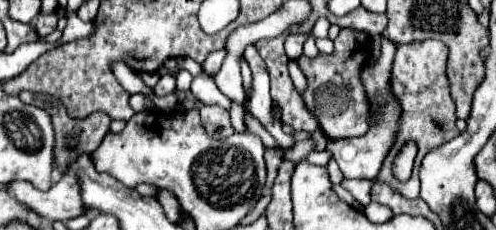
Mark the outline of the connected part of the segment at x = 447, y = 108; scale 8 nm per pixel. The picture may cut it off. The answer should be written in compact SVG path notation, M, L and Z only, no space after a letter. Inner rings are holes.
M427 39L427 41L415 41L407 45L397 45L397 53L391 67L391 93L397 97L397 103L401 105L401 117L399 117L399 129L395 135L395 145L391 147L391 153L387 153L383 167L379 175L373 179L373 183L383 181L397 193L401 193L407 199L417 199L420 193L419 169L423 157L433 149L439 147L451 139L455 139L461 131L457 129L455 121L455 103L449 93L449 79L447 79L447 45L443 41ZM407 139L417 141L418 152L413 166L413 177L405 183L399 183L391 173L393 157L401 151Z

